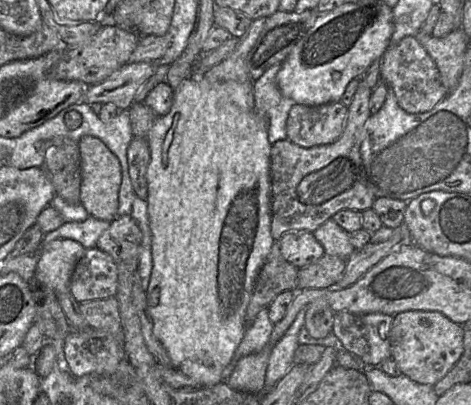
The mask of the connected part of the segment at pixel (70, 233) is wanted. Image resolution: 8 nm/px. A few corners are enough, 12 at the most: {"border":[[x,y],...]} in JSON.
{"border":[[92,216],[44,234],[35,251],[56,239],[94,248],[110,223]]}

